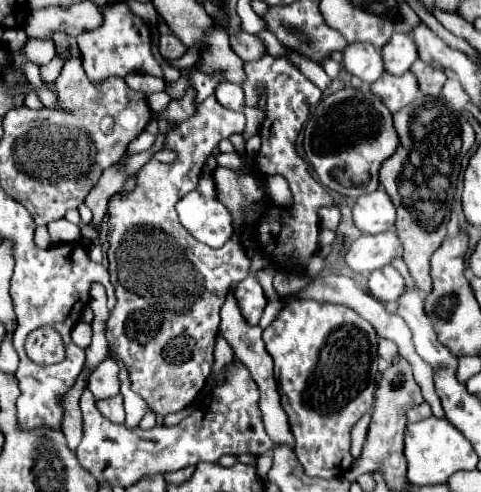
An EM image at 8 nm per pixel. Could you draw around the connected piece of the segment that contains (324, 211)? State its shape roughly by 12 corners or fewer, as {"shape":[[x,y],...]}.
{"shape":[[337,206],[321,208],[323,228],[337,230],[341,212]]}

